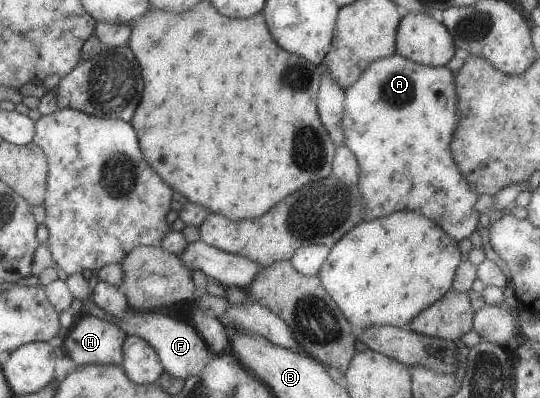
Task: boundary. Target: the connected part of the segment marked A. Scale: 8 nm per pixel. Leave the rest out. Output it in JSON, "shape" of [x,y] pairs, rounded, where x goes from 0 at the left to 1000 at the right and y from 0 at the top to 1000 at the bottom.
{"shape":[[[733,133],[689,153],[663,204],[639,226],[639,284],[633,294],[639,367],[656,384],[667,415],[663,477],[674,510],[676,553],[698,550],[730,530],[785,535],[843,606],[869,598],[885,580],[887,535],[880,510],[887,495],[856,445],[833,384],[833,354],[848,319],[843,183],[826,166],[794,168]]]}

